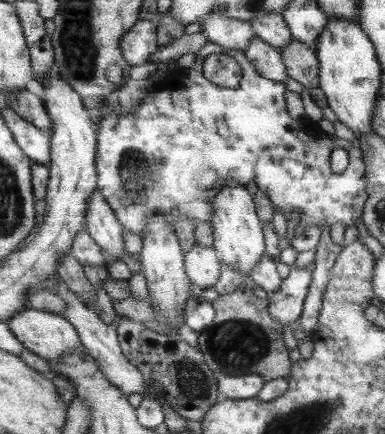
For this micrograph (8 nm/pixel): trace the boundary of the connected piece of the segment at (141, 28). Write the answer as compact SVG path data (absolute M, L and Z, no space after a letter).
M142 20L122 39L125 59L131 65L145 65L160 50L158 23L155 20Z

